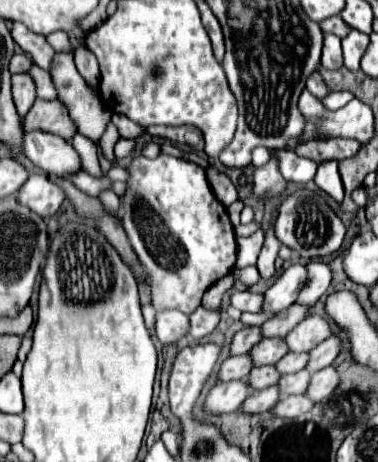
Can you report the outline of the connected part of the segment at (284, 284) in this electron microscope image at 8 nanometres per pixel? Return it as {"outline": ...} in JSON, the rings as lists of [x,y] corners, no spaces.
{"outline":[[[296,263],[284,269],[284,273],[274,281],[274,285],[264,293],[264,303],[260,315],[258,313],[242,313],[241,321],[245,326],[258,326],[262,325],[266,319],[270,319],[278,313],[288,309],[300,289],[306,283],[306,267]]]}

